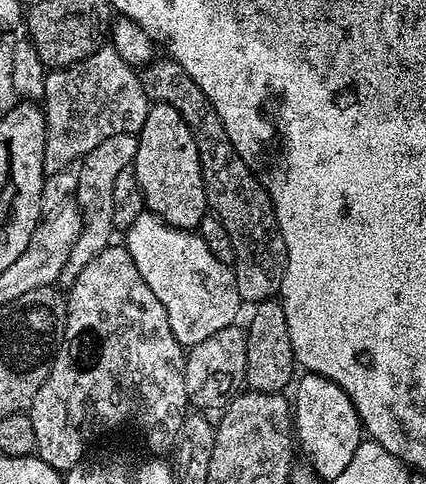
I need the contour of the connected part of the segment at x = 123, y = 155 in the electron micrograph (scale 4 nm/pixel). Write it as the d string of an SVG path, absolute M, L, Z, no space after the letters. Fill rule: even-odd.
M122 133L121 135L109 135L93 151L89 151L87 156L82 158L79 165L79 186L73 198L74 204L78 206L83 216L83 226L76 243L69 251L69 257L65 260L64 267L61 268L58 284L63 287L70 287L85 271L85 263L93 263L101 251L105 251L108 245L112 244L111 233L116 232L113 223L113 182L117 180L117 174L125 167L133 164L137 155L139 139L136 134Z

